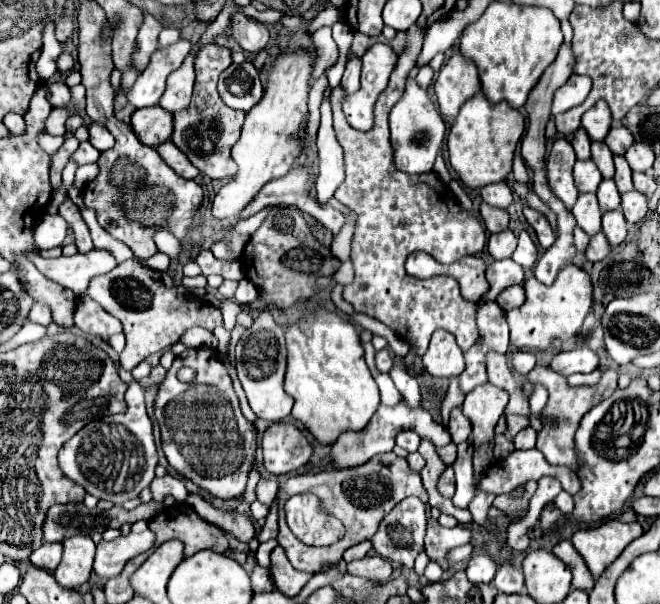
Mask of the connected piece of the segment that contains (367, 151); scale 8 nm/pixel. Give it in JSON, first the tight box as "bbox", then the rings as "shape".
{"bbox":[330,38,486,356],"shape":[[[416,38],[416,42],[412,42],[412,50],[398,56],[388,88],[376,102],[374,128],[370,132],[358,132],[346,122],[340,108],[344,96],[340,86],[334,88],[330,98],[334,110],[334,132],[344,148],[346,166],[346,178],[334,192],[334,198],[358,214],[350,252],[356,276],[354,282],[344,288],[344,300],[348,300],[356,312],[368,314],[386,324],[402,340],[406,340],[410,348],[416,348],[418,356],[424,356],[430,336],[438,328],[452,332],[462,350],[472,348],[478,340],[478,306],[462,298],[460,286],[454,278],[434,276],[428,280],[418,280],[408,276],[404,270],[406,256],[422,250],[432,254],[440,264],[458,262],[464,256],[482,252],[486,244],[486,228],[474,214],[460,206],[454,194],[444,188],[444,182],[434,172],[410,176],[394,166],[388,114],[404,92],[404,82],[416,64],[420,46],[422,42]]]}

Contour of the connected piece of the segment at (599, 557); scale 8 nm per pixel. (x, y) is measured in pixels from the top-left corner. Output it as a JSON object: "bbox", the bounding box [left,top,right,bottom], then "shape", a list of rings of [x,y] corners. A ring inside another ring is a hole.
{"bbox":[572,520,642,578],"shape":[[[606,520],[600,526],[576,530],[572,544],[588,564],[592,576],[598,578],[634,538],[642,536],[642,532],[640,522]]]}

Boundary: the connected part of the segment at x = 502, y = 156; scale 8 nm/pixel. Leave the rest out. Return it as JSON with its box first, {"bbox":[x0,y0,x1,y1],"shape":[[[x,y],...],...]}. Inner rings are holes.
{"bbox":[448,94,524,208],"shape":[[[476,94],[468,102],[464,102],[460,114],[456,116],[450,128],[448,154],[452,168],[466,186],[480,188],[484,202],[488,202],[490,206],[508,208],[512,204],[512,190],[502,180],[506,180],[506,176],[512,172],[512,158],[522,132],[524,132],[522,114],[510,108],[508,102],[498,102],[498,104],[488,102],[484,94]]]}

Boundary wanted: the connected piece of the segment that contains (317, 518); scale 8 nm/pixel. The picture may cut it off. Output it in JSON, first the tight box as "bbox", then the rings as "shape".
{"bbox":[285,494,344,546],"shape":[[[310,494],[295,495],[285,504],[286,522],[290,530],[306,544],[328,546],[344,538],[344,526],[318,508],[318,500]]]}

